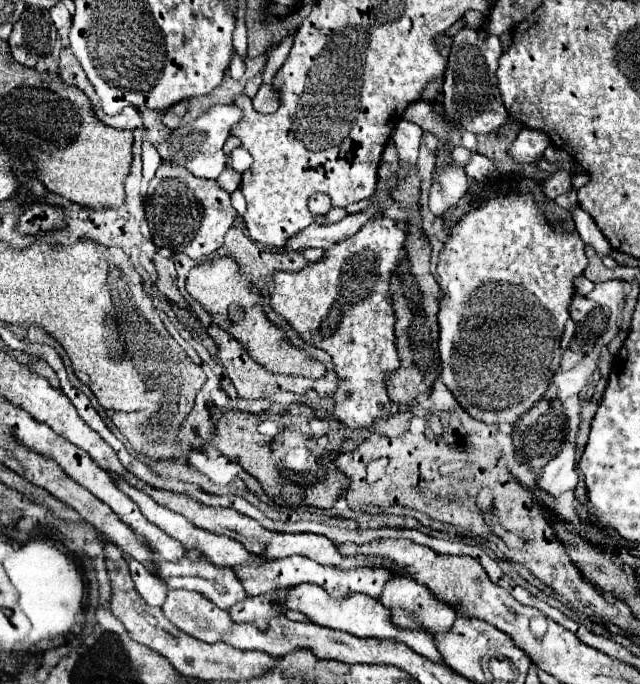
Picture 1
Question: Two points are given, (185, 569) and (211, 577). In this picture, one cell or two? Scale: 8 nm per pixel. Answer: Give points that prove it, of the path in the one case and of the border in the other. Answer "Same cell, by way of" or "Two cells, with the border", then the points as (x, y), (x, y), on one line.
Same cell, by way of (201, 569)

